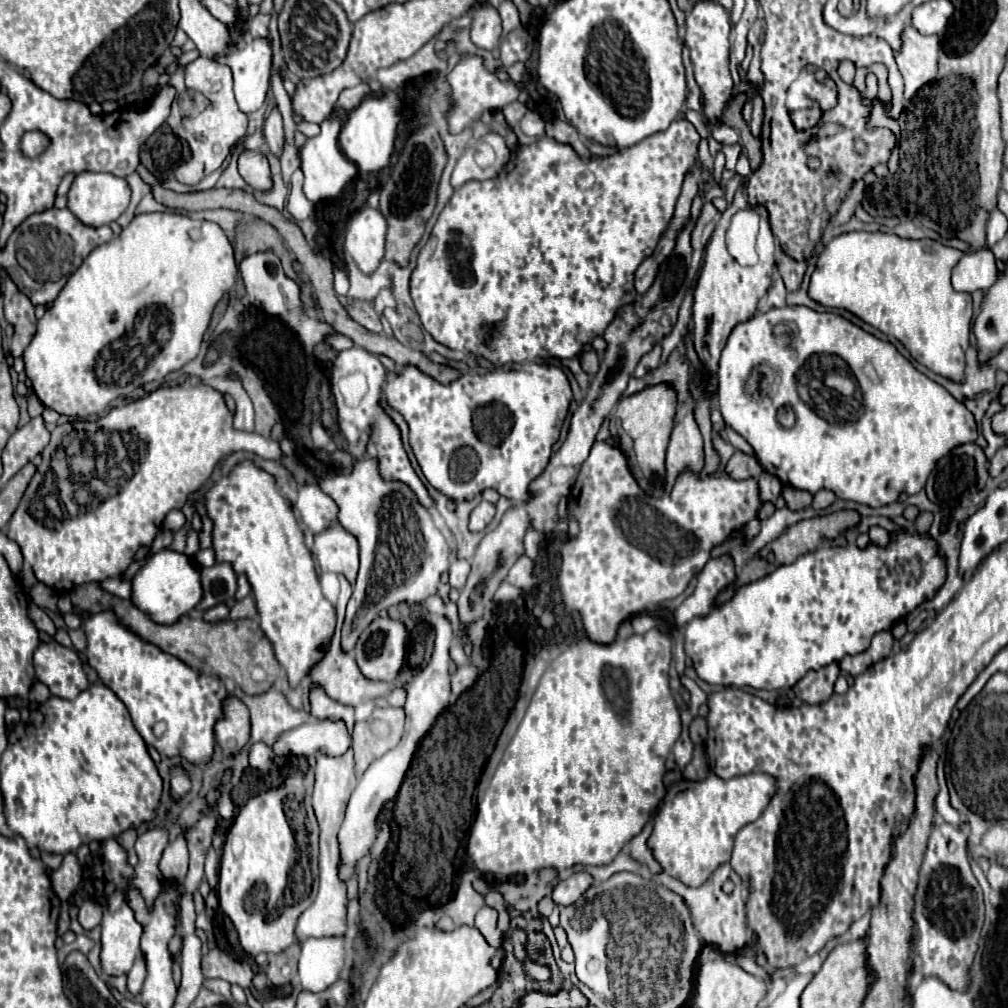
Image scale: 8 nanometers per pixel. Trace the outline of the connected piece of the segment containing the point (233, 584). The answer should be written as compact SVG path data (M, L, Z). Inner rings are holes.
M213 564L211 568L201 568L201 586L203 598L197 604L199 612L209 610L229 598L235 596L237 590L237 574L231 570L231 564Z

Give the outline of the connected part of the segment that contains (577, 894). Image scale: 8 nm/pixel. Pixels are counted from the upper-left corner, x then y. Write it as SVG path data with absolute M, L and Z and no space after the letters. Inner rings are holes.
M575 872L571 878L561 880L553 890L553 902L559 906L571 906L575 904L593 884L591 874L587 872Z

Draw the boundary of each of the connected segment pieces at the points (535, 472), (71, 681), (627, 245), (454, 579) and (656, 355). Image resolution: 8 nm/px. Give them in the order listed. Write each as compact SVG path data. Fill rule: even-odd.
M535 362L523 364L519 368L499 368L499 370L493 370L493 372L487 372L487 374L463 374L459 380L455 380L451 384L441 384L441 382L433 380L431 376L423 374L417 366L411 366L409 364L409 366L403 366L403 368L395 370L393 380L385 382L383 396L385 396L387 404L391 408L395 408L405 418L405 422L409 424L409 444L411 444L411 450L413 450L413 454L415 454L415 458L417 458L417 462L419 462L419 466L421 466L427 482L435 490L439 490L441 494L445 494L447 498L451 498L455 502L473 500L473 496L477 496L485 488L493 488L501 496L511 498L511 500L517 500L517 502L521 502L523 498L527 498L527 486L529 486L531 478L537 478L543 472L543 466L547 466L549 456L553 452L553 444L557 442L559 432L561 432L561 426L563 426L563 420L567 416L569 402L573 398L571 384L569 384L565 372L559 366L553 366L553 364L535 364Z
M55 640L39 644L33 662L39 682L43 682L57 698L73 698L73 686L77 694L89 688L87 672L83 670L83 662L73 648L65 648Z
M675 120L675 122L673 122L667 130L663 130L663 132L653 134L653 136L645 138L643 142L639 142L639 144L635 144L635 146L631 146L631 148L625 148L625 150L617 152L615 156L593 158L591 162L583 162L583 160L575 154L575 150L573 150L571 146L567 146L567 144L559 144L559 142L555 142L553 138L547 138L547 136L543 136L541 140L537 140L537 142L533 142L533 144L529 144L529 146L521 146L521 150L519 150L513 158L512 152L510 152L510 149L507 147L507 150L509 150L509 162L507 162L507 166L501 168L501 172L499 172L495 178L485 180L485 182L467 182L467 184L463 184L463 186L459 186L459 188L453 188L453 194L451 194L451 198L447 200L445 208L443 208L443 210L441 210L436 216L437 221L435 222L435 226L433 226L433 230L431 230L427 244L421 248L421 254L419 254L419 258L417 258L417 266L415 266L413 274L411 274L411 298L413 298L413 302L415 302L415 308L417 308L417 314L419 314L419 318L421 318L423 328L425 328L425 330L427 330L427 332L429 332L439 344L443 344L443 346L447 346L447 348L451 348L451 350L473 352L473 354L477 354L477 356L481 356L481 358L485 358L485 360L489 360L489 362L493 362L493 364L511 364L511 362L521 364L521 362L525 362L525 360L547 360L547 358L573 358L573 356L579 356L583 344L593 342L595 336L601 336L601 334L605 332L605 328L611 324L611 318L615 316L615 310L617 310L619 306L625 306L627 302L635 302L637 292L635 292L635 286L633 286L633 274L635 274L635 270L639 268L639 264L645 260L645 256L651 256L651 254L653 254L653 250L655 250L657 244L659 244L661 234L667 230L667 226L669 226L669 222L671 222L671 218L673 218L673 214L675 214L675 204L677 204L677 198L679 198L679 194L681 194L683 178L685 178L685 174L687 174L687 172L693 168L693 164L695 164L697 144L699 144L699 134L695 132L693 124L687 122L687 120ZM590 170L593 172L593 176L595 176L595 184L593 184L591 188ZM449 252L451 252L451 254L455 254L455 252L463 252L461 256L459 256L459 254L455 256L457 262L459 262L459 260L463 262L463 264L457 266L457 272L455 272L455 264L449 260Z
M457 558L451 562L449 566L449 584L457 590L463 588L465 580L467 580L467 574L469 574L469 562L463 560L463 558Z
M657 344L655 350L651 350L651 354L645 354L645 356L641 358L641 362L639 362L637 370L635 370L635 378L643 378L647 372L657 370L659 364L661 364L661 346Z

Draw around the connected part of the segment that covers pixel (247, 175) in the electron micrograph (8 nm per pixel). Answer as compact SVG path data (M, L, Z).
M243 150L239 154L239 174L255 190L271 188L271 172L265 154L259 150Z

